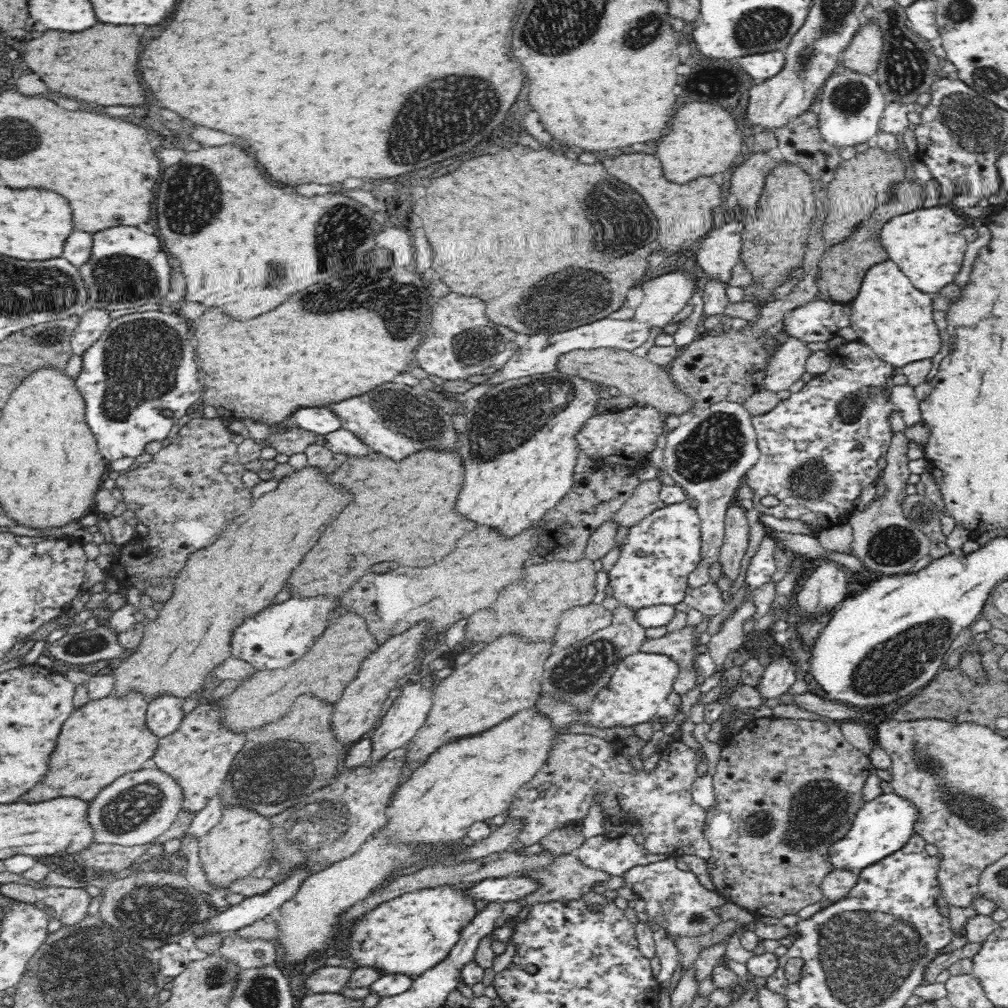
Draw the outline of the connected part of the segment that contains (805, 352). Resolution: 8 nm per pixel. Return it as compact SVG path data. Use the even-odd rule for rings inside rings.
M788 338L788 340L779 344L778 348L773 348L766 364L764 378L760 381L760 388L776 394L788 390L805 374L806 360L808 360L810 354L812 354L812 351L807 347L806 342L795 338Z

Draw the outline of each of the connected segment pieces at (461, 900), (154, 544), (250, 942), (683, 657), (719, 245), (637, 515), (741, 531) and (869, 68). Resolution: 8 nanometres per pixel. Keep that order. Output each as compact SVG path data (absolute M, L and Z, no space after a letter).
M442 885L402 894L380 904L352 930L350 954L362 966L383 968L385 974L418 977L440 965L460 940L462 930L476 916L475 898L463 885Z
M194 418L184 424L168 446L152 455L148 462L134 470L124 471L115 480L123 501L149 530L144 538L134 538L122 546L112 562L109 574L120 588L136 587L153 599L156 606L167 601L173 589L173 580L188 562L194 551L211 545L220 538L224 527L246 512L254 502L252 492L242 482L245 468L237 457L237 445L230 438L231 431L224 426L223 418Z
M227 933L218 953L232 959L244 970L263 970L276 964L276 946L271 940L244 937L238 933Z
M684 626L680 630L668 632L661 638L647 638L642 644L641 650L652 654L665 654L669 656L678 667L674 677L673 693L686 695L688 691L695 691L696 658L700 654L708 654L710 646L708 641L698 642L698 626Z
M736 210L736 218L733 214L730 220L738 222L715 225L714 230L700 240L702 246L696 253L698 268L708 281L721 282L726 288L730 286L734 266L741 258L741 230L744 226L739 222L739 210Z
M658 478L642 481L635 489L634 495L611 516L611 522L618 529L630 529L640 524L658 508L661 485Z
M730 505L726 510L724 544L718 557L721 573L734 584L740 576L742 558L748 550L749 525L746 508Z
M863 21L852 42L841 55L841 68L858 74L873 76L883 50L883 38L875 21Z

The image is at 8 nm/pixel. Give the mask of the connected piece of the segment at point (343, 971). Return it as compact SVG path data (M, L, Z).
M322 967L304 981L308 993L340 993L352 979L353 970L340 967Z

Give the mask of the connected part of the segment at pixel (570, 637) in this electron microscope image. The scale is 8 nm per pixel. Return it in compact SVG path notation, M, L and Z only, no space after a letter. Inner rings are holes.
M594 602L565 610L552 638L553 648L568 649L579 645L587 636L604 629L611 620L611 611Z

